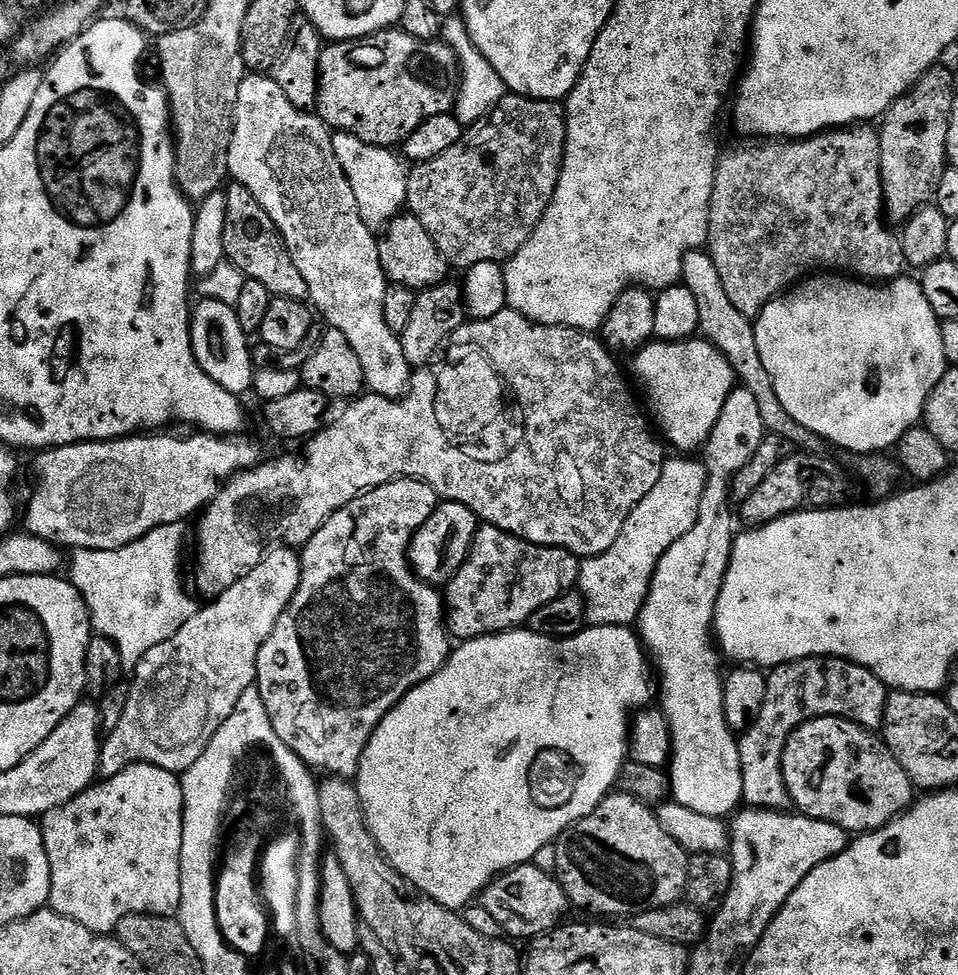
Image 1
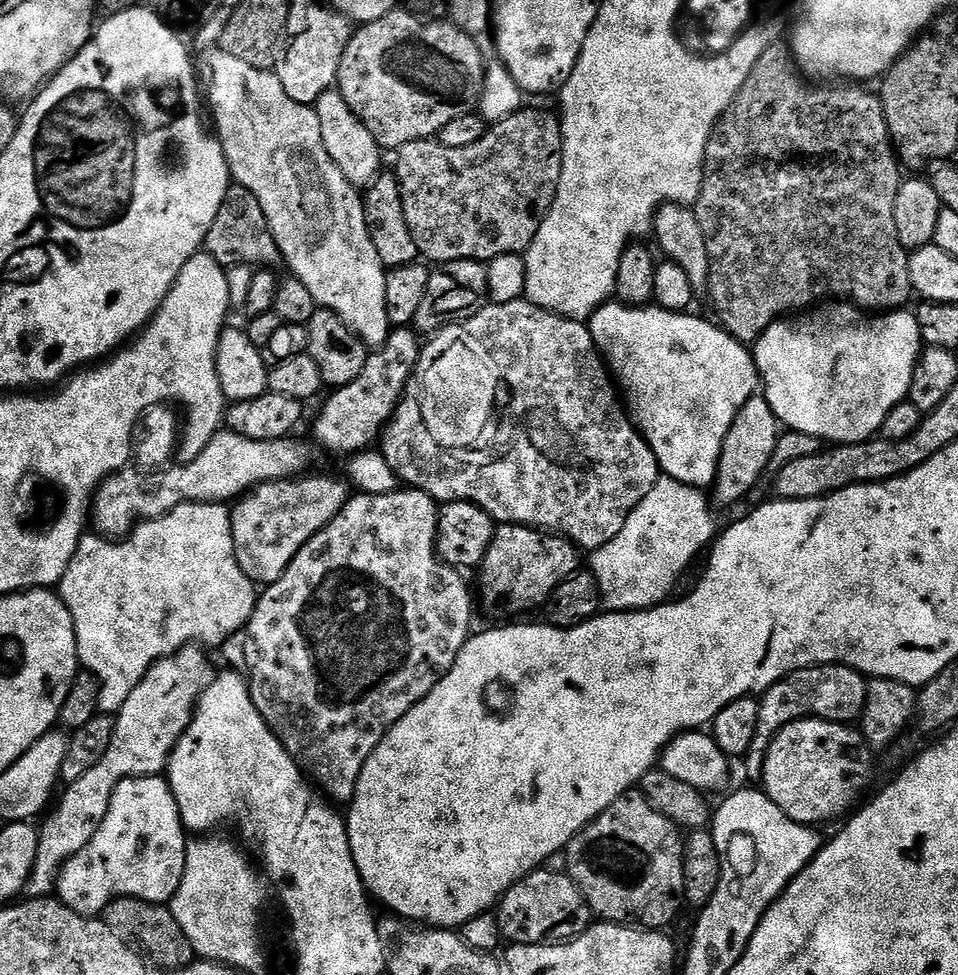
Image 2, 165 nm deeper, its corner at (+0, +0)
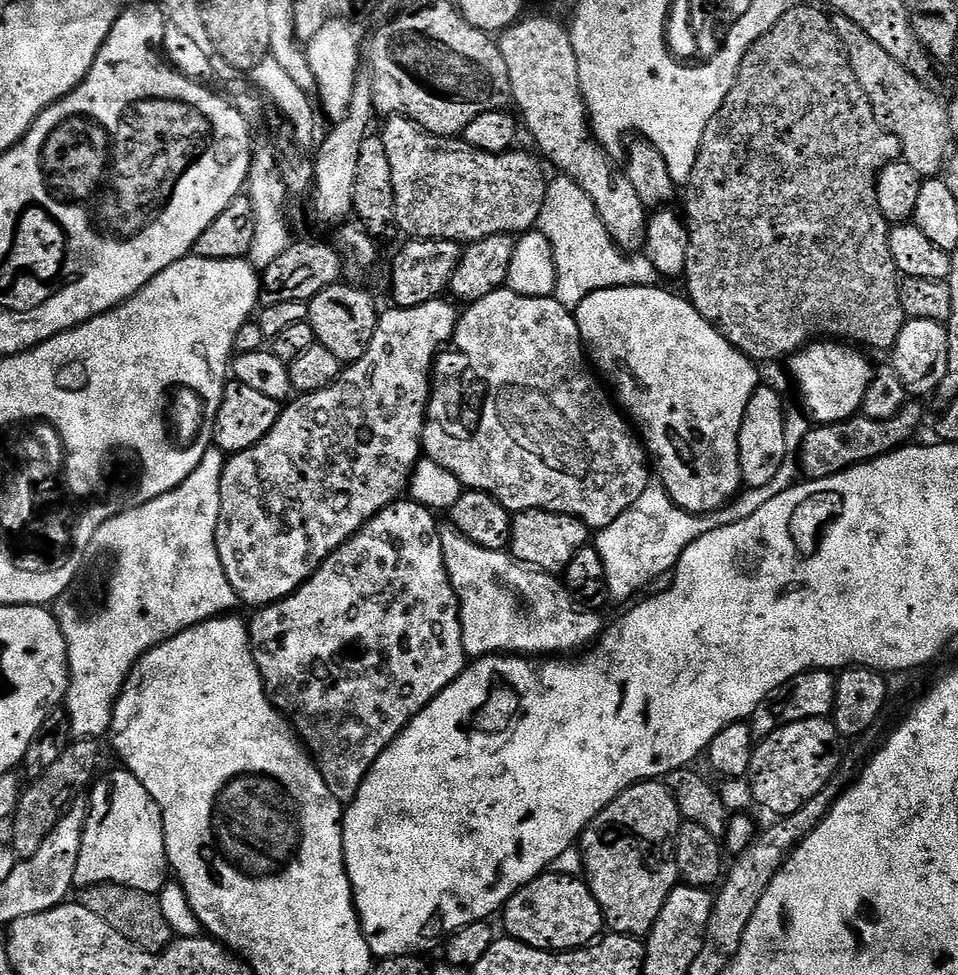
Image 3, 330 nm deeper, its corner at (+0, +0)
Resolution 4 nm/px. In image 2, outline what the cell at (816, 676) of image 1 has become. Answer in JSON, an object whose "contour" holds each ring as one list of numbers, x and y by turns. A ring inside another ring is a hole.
{"contour":[[816,664,812,668,803,668,783,676,777,684,770,686,759,697,758,730,748,755,743,757,742,764,752,780,759,781,764,775,766,754,770,742,785,726,794,720,805,718,835,718,840,722,852,722,864,711,868,680,863,672,847,668,845,664]]}

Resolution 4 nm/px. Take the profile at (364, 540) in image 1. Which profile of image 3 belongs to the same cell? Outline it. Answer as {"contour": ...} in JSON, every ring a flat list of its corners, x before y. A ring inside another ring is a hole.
{"contour":[[401,498,396,503,383,508,378,514,374,514,374,518,370,518,370,522,366,522,357,532,350,537,341,548,334,554,330,554,322,562,322,566,311,576,307,582,299,588,296,592,291,592,285,600,279,600,276,604,266,604,263,608,255,613,256,617,250,620,250,635,252,638,252,653,254,654,254,662,258,666,258,670,264,679,264,688,268,692,268,699,271,700,274,707,282,714,289,714,291,723,294,725,294,731,301,741,306,745,307,751,310,753,313,760,316,762,316,769,322,774,322,778,326,782,326,786,330,786,330,794,334,794,334,798,340,800,341,805,347,806,352,803,352,799,358,794,358,786,362,786,362,782,366,778,366,774,370,770,370,766,374,766,376,759,382,754,382,750,386,750,394,742,394,738,400,733,403,728,419,714,425,706,430,703,434,697,442,690,446,690,446,686,450,686,457,678,460,677,461,672,466,667,466,657,464,654,464,647,462,646,462,626,460,625,460,603,456,597,454,586,448,577,446,570,446,562,444,561,444,551,442,550,442,538,440,537,442,528,441,525,436,525,437,517,434,515,431,508,422,506,416,503,411,498]]}

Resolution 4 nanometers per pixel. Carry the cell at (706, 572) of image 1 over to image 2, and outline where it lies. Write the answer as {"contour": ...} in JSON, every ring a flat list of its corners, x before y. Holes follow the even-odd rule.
{"contour":[[760,394,751,396,746,406,738,410,734,418,734,426,730,426,730,434,726,434,726,442,722,442,722,454,714,485,717,505,718,503,736,504,739,500,747,501,750,490,754,490,758,478,762,478,769,471,774,446,780,435,782,435,781,425,765,397]]}

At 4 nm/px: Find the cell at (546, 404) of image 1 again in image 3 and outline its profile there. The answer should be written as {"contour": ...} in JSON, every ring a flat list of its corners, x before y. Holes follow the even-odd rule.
{"contour":[[506,286,496,292,486,294,486,298,471,301,465,308,468,309,465,312,463,309,459,313,450,344,462,346,468,352,474,368,478,370,476,402,480,408,480,418,458,418,458,416,444,414,444,418,438,418,438,426,430,426,430,421,425,419,423,455,436,462,438,466,446,466,446,470,450,470,450,474,454,474,454,478,458,478,464,483,465,489,490,494,503,508,513,514,535,508,545,508,551,512,565,512,571,516,577,516,592,530,610,526,610,522,614,522,614,518,618,518,623,512,630,510,630,506,634,506,634,502,638,502,638,498,642,498,642,494,647,490,650,483,650,477,648,477,648,472,650,476,650,457,641,437,630,427,625,413,617,407,613,397,606,391,605,385,598,379,597,373,586,355,573,309,562,306,553,297,526,298]]}

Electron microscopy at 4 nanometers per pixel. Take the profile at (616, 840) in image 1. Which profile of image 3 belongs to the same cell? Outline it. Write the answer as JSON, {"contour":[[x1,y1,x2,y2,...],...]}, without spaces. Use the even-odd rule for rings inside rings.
{"contour":[[641,780,639,784,631,784,625,792,618,794,618,798,614,798,610,806,599,812,580,835,578,852,580,848,580,856,584,859,583,875,602,910,605,925,615,935,644,938,662,913,667,896,681,879,676,865,681,823,679,807,667,785,660,780]]}

